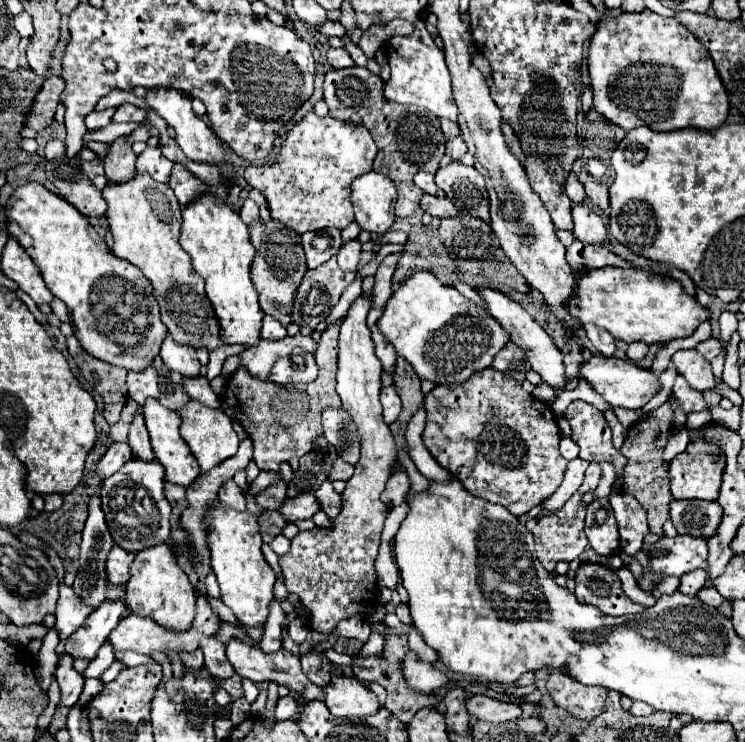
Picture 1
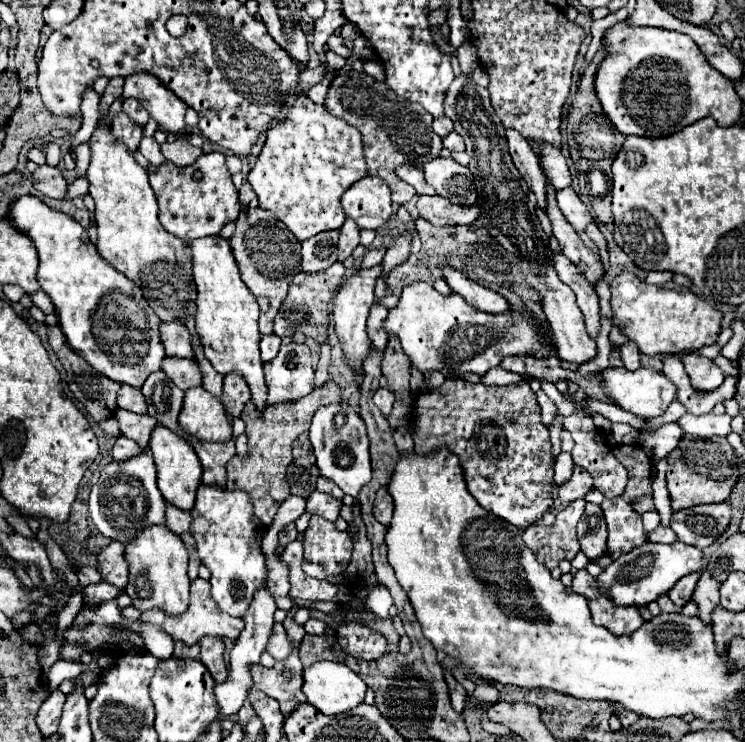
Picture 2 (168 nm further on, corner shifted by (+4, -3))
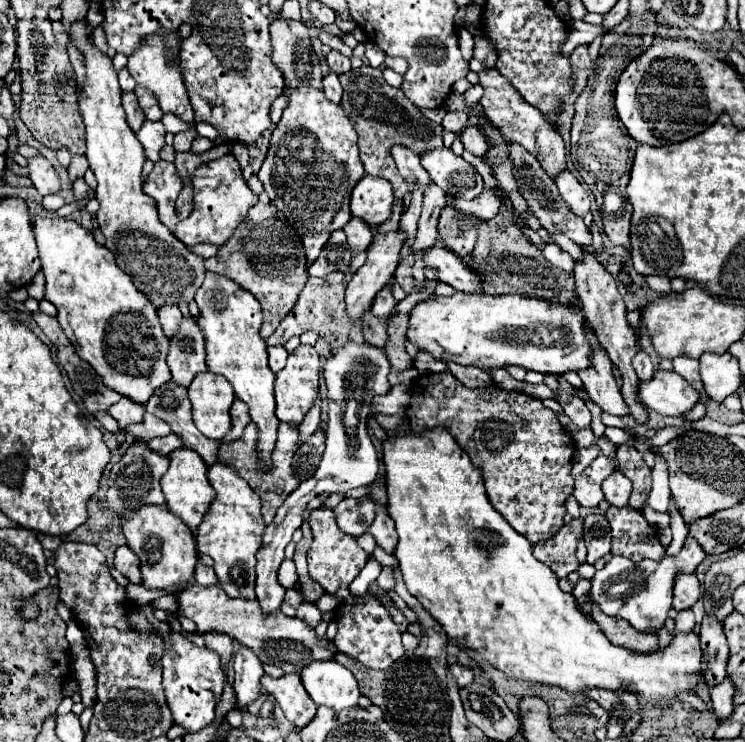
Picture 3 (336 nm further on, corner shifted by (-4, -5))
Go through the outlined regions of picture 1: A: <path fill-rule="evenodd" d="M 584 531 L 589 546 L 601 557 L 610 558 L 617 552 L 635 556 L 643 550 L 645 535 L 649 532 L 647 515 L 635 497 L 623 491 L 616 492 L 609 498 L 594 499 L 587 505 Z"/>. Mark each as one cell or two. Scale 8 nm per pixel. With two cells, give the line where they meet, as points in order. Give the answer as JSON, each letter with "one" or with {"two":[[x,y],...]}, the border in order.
{"A":{"two":[[609,498],[608,504],[612,509],[617,524],[620,550]]}}

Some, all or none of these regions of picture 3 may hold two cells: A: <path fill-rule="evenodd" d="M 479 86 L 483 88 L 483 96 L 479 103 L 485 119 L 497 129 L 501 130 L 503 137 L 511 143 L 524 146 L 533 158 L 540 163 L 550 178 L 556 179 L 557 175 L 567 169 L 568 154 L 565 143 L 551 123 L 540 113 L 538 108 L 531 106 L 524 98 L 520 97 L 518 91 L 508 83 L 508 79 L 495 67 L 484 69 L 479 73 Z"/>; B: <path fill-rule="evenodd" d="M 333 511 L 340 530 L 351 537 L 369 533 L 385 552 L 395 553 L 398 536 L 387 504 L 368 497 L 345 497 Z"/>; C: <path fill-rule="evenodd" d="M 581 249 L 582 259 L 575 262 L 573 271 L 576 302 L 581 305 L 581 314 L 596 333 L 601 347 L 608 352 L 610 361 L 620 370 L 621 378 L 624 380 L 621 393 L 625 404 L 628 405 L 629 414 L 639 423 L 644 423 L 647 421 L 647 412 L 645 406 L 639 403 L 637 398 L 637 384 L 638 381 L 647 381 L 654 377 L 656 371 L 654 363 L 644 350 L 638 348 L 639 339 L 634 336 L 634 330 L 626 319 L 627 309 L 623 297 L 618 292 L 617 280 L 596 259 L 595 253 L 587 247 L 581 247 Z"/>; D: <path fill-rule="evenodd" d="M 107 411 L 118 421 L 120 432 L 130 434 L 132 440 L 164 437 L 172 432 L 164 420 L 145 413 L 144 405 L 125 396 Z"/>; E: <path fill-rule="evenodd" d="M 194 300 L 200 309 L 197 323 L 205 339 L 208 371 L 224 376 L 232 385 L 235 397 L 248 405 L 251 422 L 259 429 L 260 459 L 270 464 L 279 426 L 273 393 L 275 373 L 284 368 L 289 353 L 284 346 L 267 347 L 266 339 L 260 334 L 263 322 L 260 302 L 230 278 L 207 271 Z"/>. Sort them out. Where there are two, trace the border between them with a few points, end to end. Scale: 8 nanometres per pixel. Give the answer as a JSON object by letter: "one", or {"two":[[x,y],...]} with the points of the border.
{"A":"one","B":{"two":[[373,502],[374,517],[366,530],[367,532]]},"C":{"two":[[638,348],[630,363],[639,380]]},"D":{"two":[[145,413],[141,421],[131,423],[124,432]]},"E":{"two":[[267,347],[267,364],[274,373]]}}

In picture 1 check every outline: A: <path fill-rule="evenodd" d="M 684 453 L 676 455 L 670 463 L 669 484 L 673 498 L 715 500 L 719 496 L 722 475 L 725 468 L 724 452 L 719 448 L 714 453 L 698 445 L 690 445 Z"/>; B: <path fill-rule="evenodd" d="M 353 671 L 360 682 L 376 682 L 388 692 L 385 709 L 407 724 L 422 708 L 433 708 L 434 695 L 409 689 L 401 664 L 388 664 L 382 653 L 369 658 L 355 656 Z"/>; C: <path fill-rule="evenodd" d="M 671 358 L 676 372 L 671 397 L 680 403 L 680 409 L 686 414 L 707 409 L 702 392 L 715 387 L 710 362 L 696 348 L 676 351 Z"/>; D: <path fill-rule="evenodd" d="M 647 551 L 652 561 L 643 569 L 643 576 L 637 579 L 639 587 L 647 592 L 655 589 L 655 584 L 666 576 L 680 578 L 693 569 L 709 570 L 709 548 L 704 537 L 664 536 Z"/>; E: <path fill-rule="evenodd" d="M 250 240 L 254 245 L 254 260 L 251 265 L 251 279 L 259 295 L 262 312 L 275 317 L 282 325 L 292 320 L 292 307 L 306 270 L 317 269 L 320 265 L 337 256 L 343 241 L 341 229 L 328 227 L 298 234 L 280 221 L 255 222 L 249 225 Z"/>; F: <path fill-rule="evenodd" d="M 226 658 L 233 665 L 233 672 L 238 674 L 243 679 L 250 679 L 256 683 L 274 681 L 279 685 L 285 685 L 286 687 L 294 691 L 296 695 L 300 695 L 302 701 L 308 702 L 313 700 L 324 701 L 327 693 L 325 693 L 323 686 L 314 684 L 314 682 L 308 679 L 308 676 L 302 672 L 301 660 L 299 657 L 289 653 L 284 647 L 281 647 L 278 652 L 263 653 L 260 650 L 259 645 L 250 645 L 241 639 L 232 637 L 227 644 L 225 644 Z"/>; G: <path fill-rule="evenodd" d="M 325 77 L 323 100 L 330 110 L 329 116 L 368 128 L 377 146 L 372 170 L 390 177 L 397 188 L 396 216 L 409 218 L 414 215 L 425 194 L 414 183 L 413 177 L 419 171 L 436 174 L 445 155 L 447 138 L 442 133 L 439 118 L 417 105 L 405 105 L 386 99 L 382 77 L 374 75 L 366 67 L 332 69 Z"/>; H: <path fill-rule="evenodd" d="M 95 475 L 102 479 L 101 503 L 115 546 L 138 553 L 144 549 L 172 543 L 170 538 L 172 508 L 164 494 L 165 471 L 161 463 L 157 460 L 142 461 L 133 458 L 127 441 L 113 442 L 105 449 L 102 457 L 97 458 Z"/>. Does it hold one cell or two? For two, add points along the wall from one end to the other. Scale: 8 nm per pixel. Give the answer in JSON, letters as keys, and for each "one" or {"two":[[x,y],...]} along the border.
{"A":"one","B":"one","C":{"two":[[676,375],[680,375],[693,388],[701,392]]},"D":"one","E":{"two":[[301,234],[300,244],[307,269]]},"F":"one","G":"one","H":{"two":[[132,458],[117,469],[102,480]]}}

